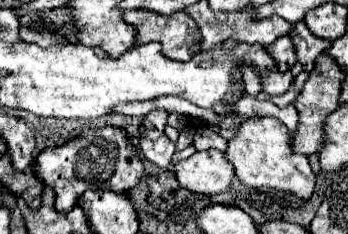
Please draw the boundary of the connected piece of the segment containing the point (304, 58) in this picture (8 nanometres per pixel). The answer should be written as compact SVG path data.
M304 21L294 23L294 27L292 27L292 31L288 35L290 35L292 43L294 43L298 63L302 65L302 69L306 73L310 73L310 69L314 65L314 59L332 45L330 41L322 41L320 37L314 37L310 33L310 29L306 29L306 23Z

